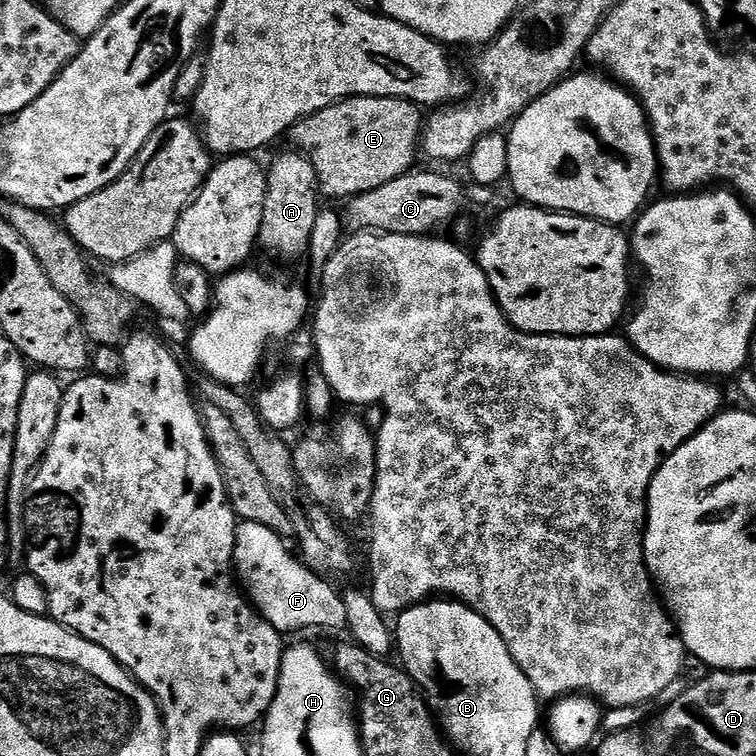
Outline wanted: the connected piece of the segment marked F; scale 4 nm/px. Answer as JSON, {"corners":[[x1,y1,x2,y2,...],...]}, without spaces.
{"corners":[[243,521,237,525,233,567,251,603,264,620,270,622,282,634,320,626,343,631,347,627,349,618,343,595,339,591,336,592,335,588,325,581,327,579,323,575,313,572,301,559,297,558,294,552,292,554,287,546,289,545,285,539,266,525,252,521]]}

